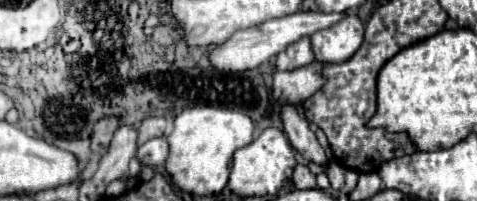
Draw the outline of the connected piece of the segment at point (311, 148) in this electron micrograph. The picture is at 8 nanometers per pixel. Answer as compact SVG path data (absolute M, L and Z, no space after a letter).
M280 104L280 116L284 122L284 132L290 140L290 144L310 162L326 164L328 158L324 154L324 148L318 144L316 134L310 130L306 116L300 114L300 110L294 104Z

